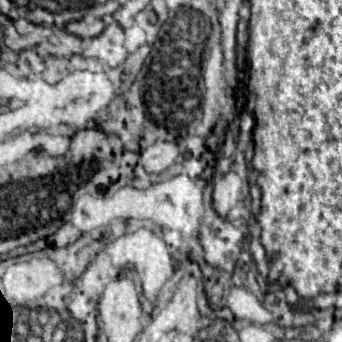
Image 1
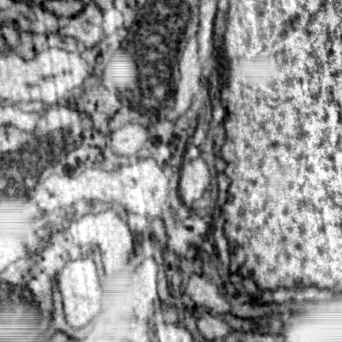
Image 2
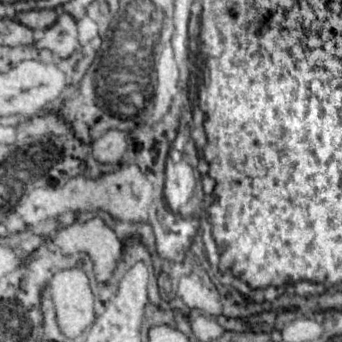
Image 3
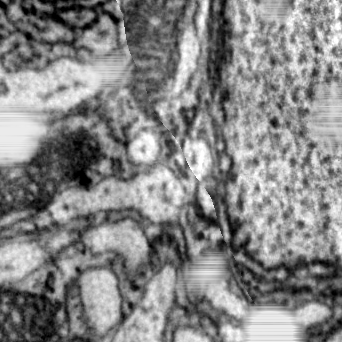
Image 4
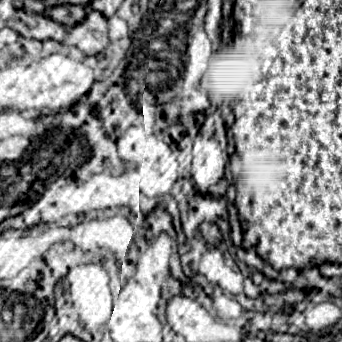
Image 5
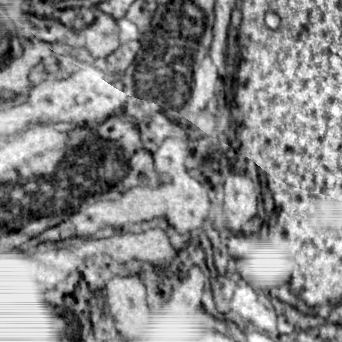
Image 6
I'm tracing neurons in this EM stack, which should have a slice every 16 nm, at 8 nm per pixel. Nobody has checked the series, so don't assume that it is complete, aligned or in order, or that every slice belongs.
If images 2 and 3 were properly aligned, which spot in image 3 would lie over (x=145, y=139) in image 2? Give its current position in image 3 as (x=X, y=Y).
(x=126, y=146)

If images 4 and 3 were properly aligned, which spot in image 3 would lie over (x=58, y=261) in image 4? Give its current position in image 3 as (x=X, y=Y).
(x=29, y=263)

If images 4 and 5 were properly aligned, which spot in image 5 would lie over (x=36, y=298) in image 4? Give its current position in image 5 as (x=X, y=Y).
(x=26, y=296)

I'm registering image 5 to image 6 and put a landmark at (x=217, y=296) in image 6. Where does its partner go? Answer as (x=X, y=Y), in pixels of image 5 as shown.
(x=184, y=259)

